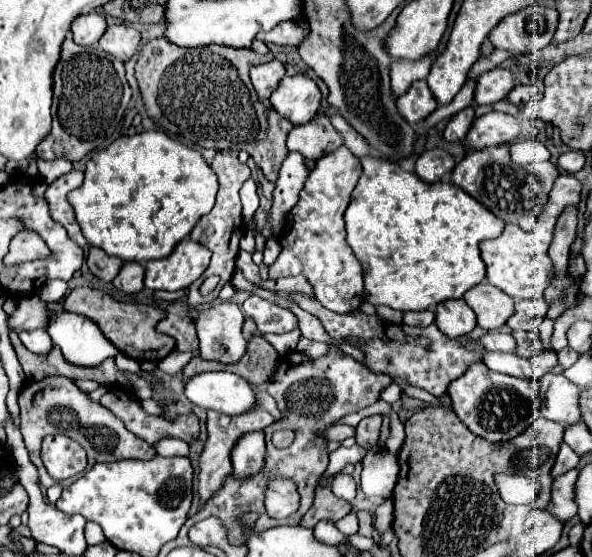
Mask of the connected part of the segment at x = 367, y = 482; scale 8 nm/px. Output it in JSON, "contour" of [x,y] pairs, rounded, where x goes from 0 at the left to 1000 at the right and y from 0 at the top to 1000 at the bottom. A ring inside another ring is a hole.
{"contour":[[[630,801],[613,822],[610,847],[610,880],[620,890],[657,894],[664,887],[664,873],[671,865],[674,833],[671,822],[644,801]]]}

